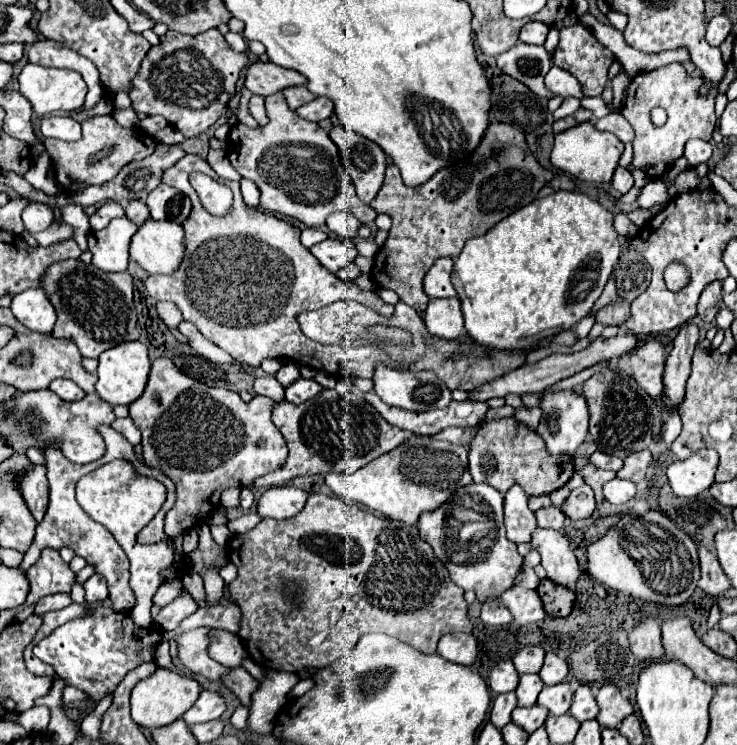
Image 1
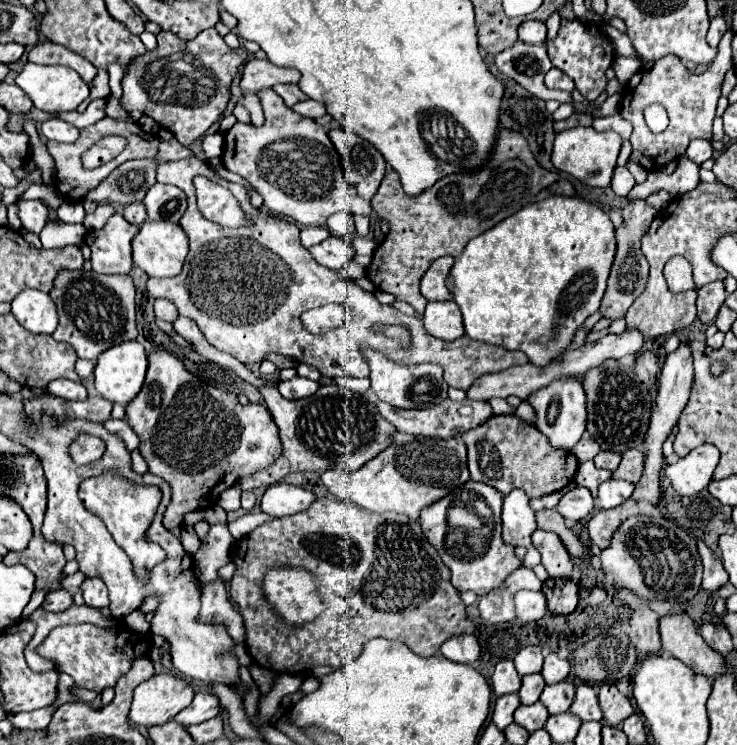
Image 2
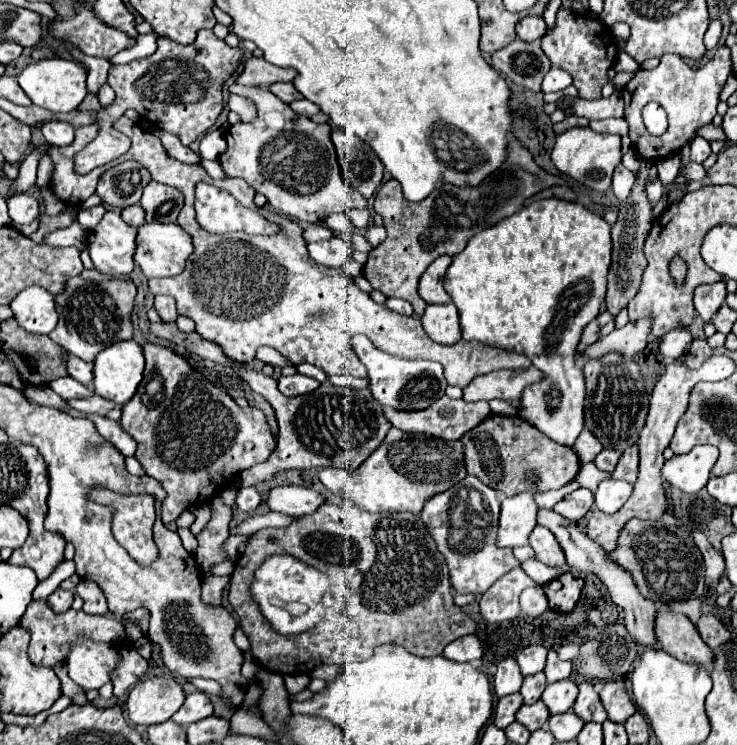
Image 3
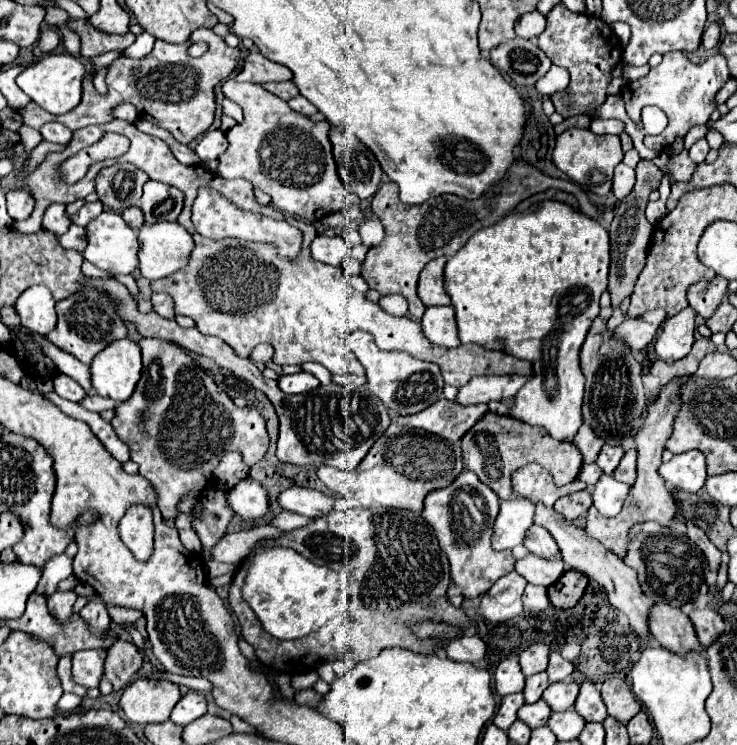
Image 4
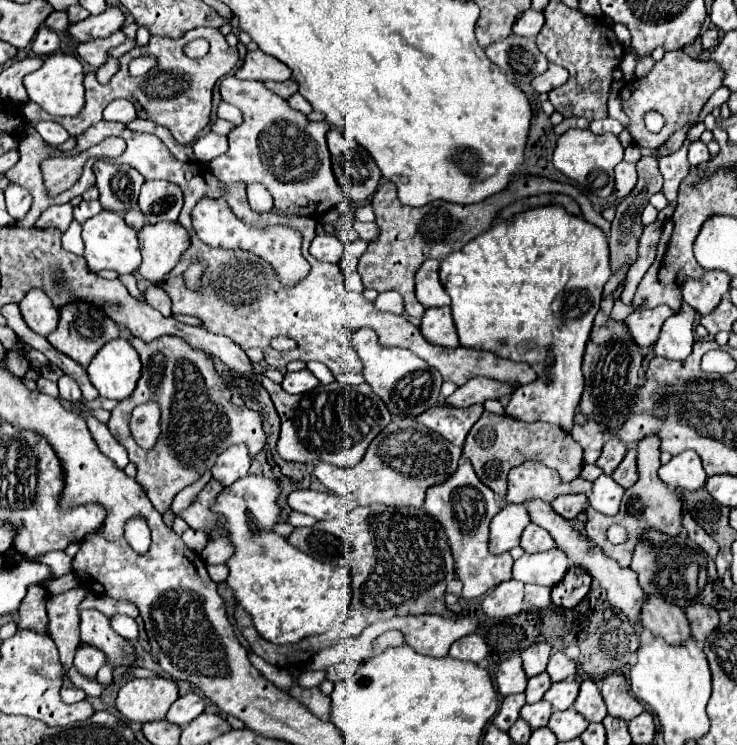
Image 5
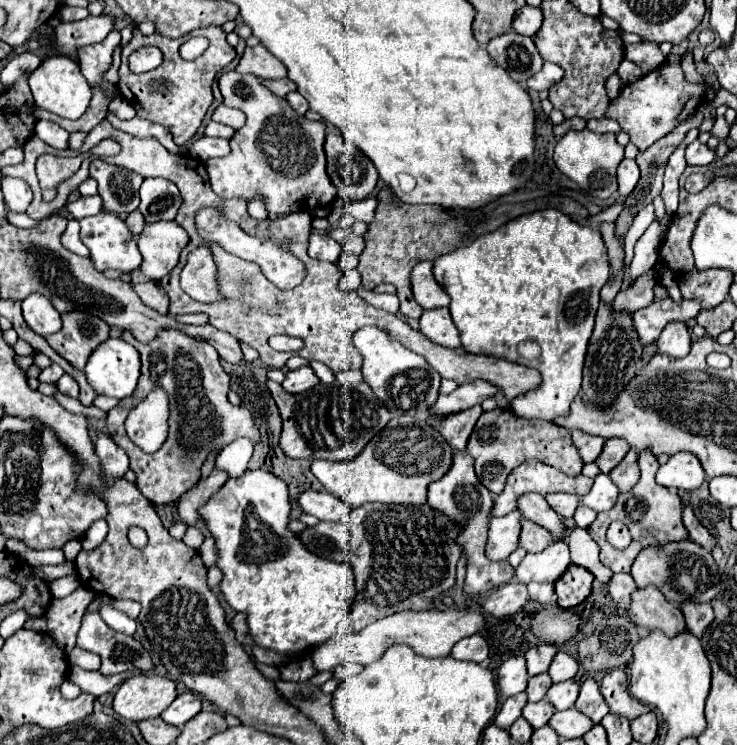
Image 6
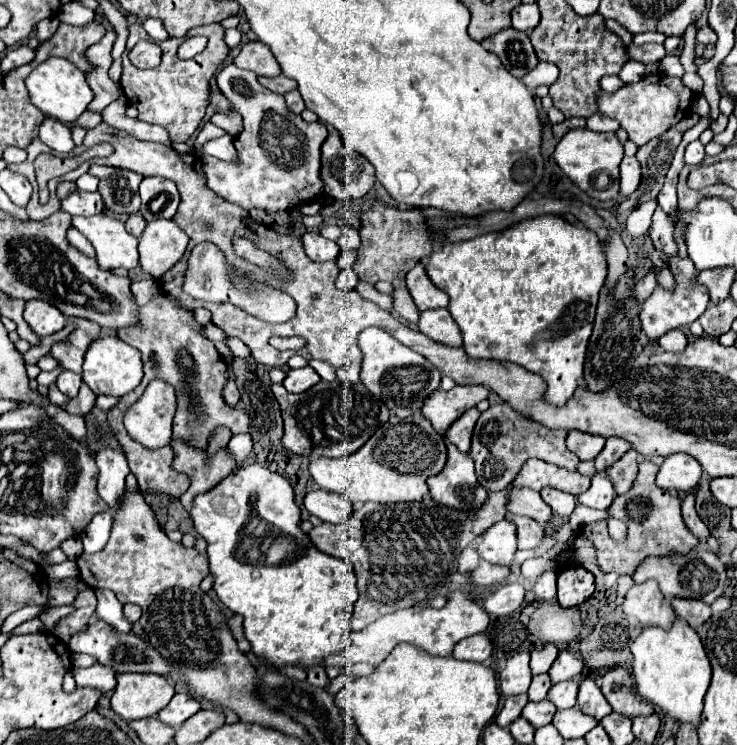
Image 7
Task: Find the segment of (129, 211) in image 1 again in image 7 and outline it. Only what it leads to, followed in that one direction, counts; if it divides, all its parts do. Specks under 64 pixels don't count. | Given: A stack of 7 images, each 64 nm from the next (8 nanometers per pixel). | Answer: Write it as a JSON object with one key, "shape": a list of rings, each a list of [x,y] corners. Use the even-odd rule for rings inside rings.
{"shape":[[[136,212],[136,214],[132,214],[132,216],[126,220],[126,228],[128,228],[128,232],[130,232],[130,234],[134,234],[136,238],[142,234],[144,226],[146,226],[146,222],[142,220],[142,216],[140,216],[138,212]]]}

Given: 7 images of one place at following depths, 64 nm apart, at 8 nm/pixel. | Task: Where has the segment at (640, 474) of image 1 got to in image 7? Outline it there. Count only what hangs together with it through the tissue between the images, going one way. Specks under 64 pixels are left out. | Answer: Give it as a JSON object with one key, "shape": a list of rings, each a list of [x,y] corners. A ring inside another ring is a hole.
{"shape":[[[628,450],[628,454],[624,454],[624,458],[620,458],[616,464],[612,464],[612,468],[606,470],[606,476],[612,480],[618,494],[628,492],[638,476],[636,456],[638,454],[634,450]]]}

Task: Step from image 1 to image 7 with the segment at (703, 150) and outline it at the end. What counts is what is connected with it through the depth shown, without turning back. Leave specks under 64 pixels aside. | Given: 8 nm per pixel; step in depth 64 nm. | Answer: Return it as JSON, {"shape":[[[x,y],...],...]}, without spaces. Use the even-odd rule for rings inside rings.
{"shape":[[[700,140],[696,142],[690,142],[688,148],[686,148],[686,164],[692,164],[692,166],[700,166],[706,158],[706,152],[704,152],[704,146]]]}

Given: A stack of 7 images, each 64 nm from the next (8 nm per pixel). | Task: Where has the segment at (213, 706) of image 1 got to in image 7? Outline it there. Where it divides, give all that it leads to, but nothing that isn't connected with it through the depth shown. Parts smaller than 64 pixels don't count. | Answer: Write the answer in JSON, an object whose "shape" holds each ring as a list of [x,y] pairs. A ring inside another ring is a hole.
{"shape":[[[176,694],[176,696],[172,698],[172,702],[158,712],[158,718],[160,718],[164,724],[168,724],[168,726],[178,728],[178,726],[184,724],[190,716],[194,716],[200,708],[202,708],[202,706],[200,706],[200,700],[198,700],[196,696],[192,696],[192,694]]]}

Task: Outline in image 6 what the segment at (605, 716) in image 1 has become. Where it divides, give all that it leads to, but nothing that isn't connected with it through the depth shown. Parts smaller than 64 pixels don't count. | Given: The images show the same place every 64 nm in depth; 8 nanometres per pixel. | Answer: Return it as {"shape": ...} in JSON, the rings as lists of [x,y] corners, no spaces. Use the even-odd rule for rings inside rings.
{"shape":[[[622,668],[608,672],[600,680],[600,692],[610,708],[612,714],[624,716],[628,720],[638,718],[640,714],[650,712],[650,706],[638,702],[630,692],[628,692],[628,676]]]}

